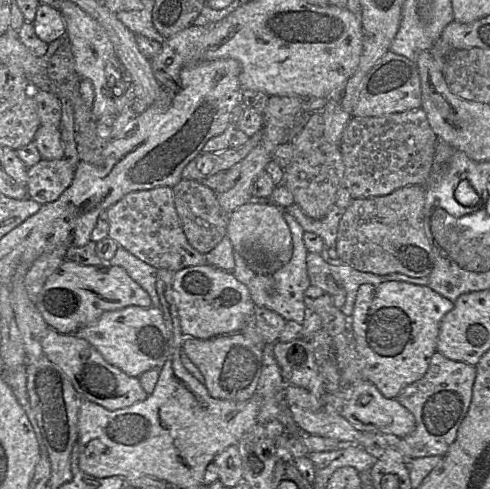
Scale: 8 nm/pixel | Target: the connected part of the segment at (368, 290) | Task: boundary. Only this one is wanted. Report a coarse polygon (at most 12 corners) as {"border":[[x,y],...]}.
{"border":[[362,284],[350,316],[362,378],[419,380],[454,302],[428,285]]}

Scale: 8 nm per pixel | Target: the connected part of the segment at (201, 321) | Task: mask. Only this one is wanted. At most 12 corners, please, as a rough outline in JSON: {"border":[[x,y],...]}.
{"border":[[209,264],[174,273],[184,336],[242,330],[247,286]]}

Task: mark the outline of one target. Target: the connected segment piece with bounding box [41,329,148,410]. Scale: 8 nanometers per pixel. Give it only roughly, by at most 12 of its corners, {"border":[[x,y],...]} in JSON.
{"border":[[48,329],[44,356],[108,410],[147,397],[85,339]]}

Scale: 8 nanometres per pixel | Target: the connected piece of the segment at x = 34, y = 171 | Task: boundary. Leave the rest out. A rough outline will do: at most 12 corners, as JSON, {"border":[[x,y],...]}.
{"border":[[41,159],[27,169],[29,199],[43,205],[69,187],[75,167]]}

